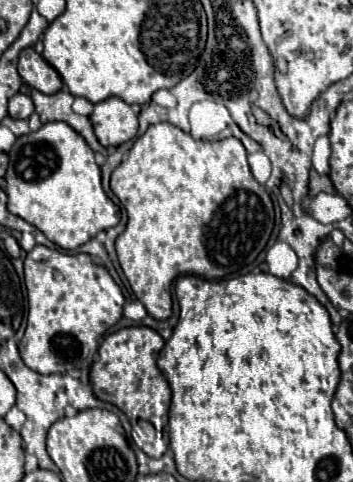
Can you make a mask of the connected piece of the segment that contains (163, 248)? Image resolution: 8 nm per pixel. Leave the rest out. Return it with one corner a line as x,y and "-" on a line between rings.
157,123
151,125
133,145
133,149
129,151
129,157
111,173
111,191
117,195
117,199
123,203
123,207
127,209
127,227
125,231
117,237
115,247
117,247
117,257
119,257
119,265
135,293
135,297
145,305
147,313
153,319
169,319
171,317
171,283
177,275
199,275
205,279
225,279
225,277
235,277
239,275
239,271
243,267
247,267
249,263
253,263
257,259
257,255
263,251
263,247
269,241
269,235
273,231
273,203
271,197
267,193
267,189
263,185
259,185
255,181
255,177
249,171
247,165
247,153
245,147
239,139
235,137
227,137
221,141
197,141
193,139
189,133
181,131
179,127
171,125
171,123

